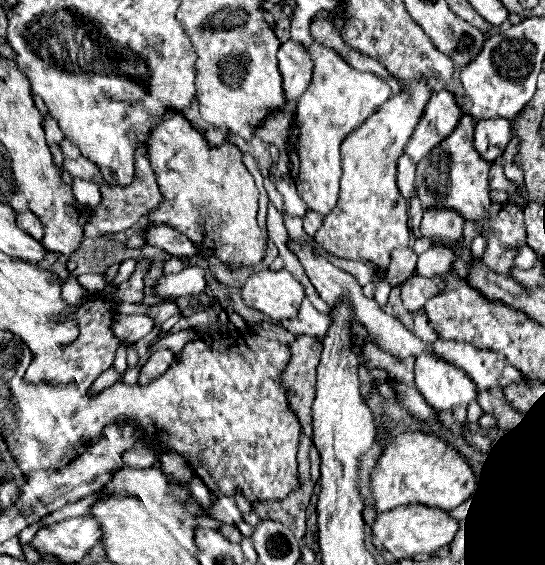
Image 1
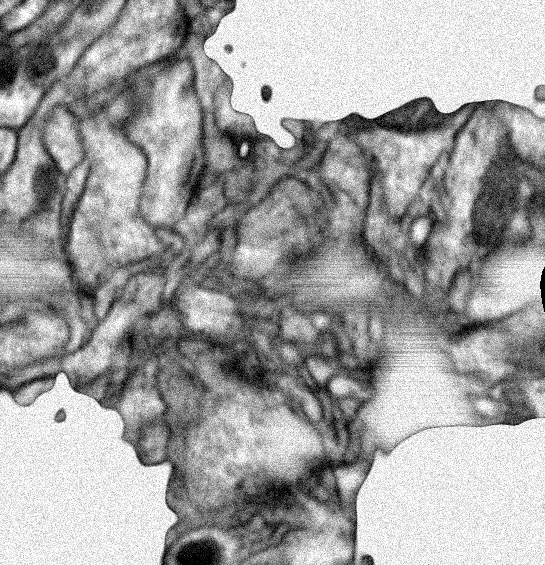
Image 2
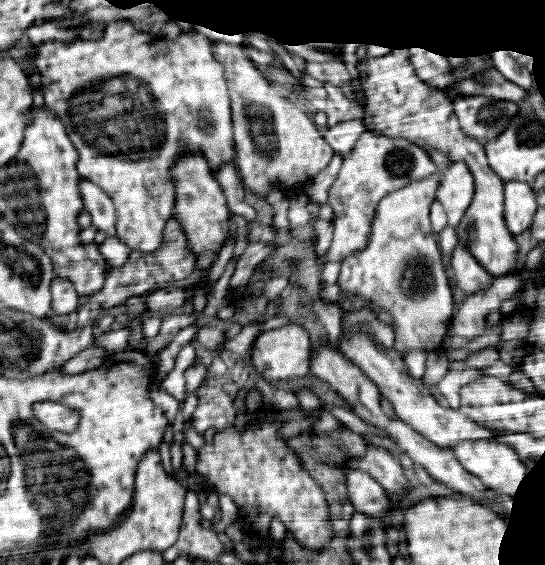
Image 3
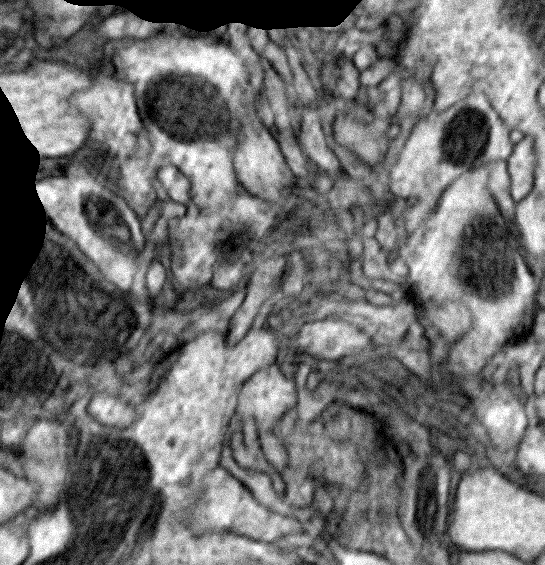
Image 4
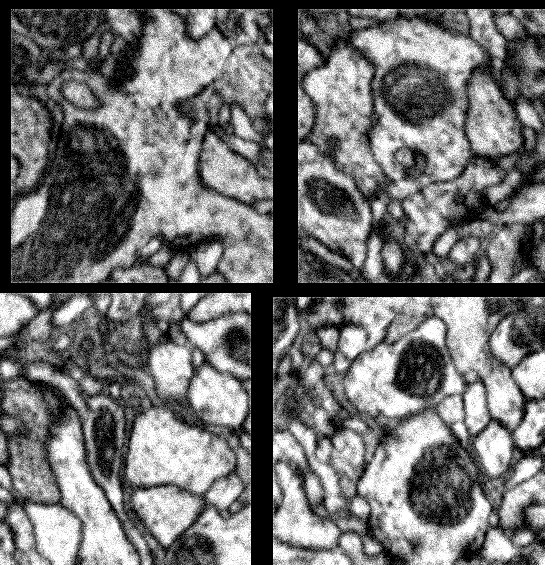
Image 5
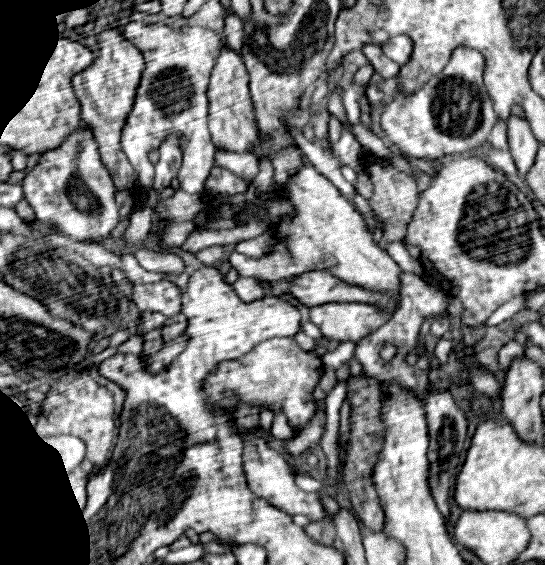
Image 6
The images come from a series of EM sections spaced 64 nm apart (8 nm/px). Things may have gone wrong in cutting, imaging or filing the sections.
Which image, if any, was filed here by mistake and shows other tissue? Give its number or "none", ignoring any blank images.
none

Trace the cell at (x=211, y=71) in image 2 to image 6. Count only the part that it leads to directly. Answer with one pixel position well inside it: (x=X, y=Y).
(x=399, y=49)

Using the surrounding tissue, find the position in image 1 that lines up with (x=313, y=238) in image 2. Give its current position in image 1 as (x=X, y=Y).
(x=211, y=205)

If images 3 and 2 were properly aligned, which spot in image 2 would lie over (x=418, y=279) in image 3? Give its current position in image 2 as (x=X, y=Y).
(x=96, y=236)

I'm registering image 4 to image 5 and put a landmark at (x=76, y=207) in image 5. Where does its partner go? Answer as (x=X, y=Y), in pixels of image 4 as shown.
(x=97, y=525)

